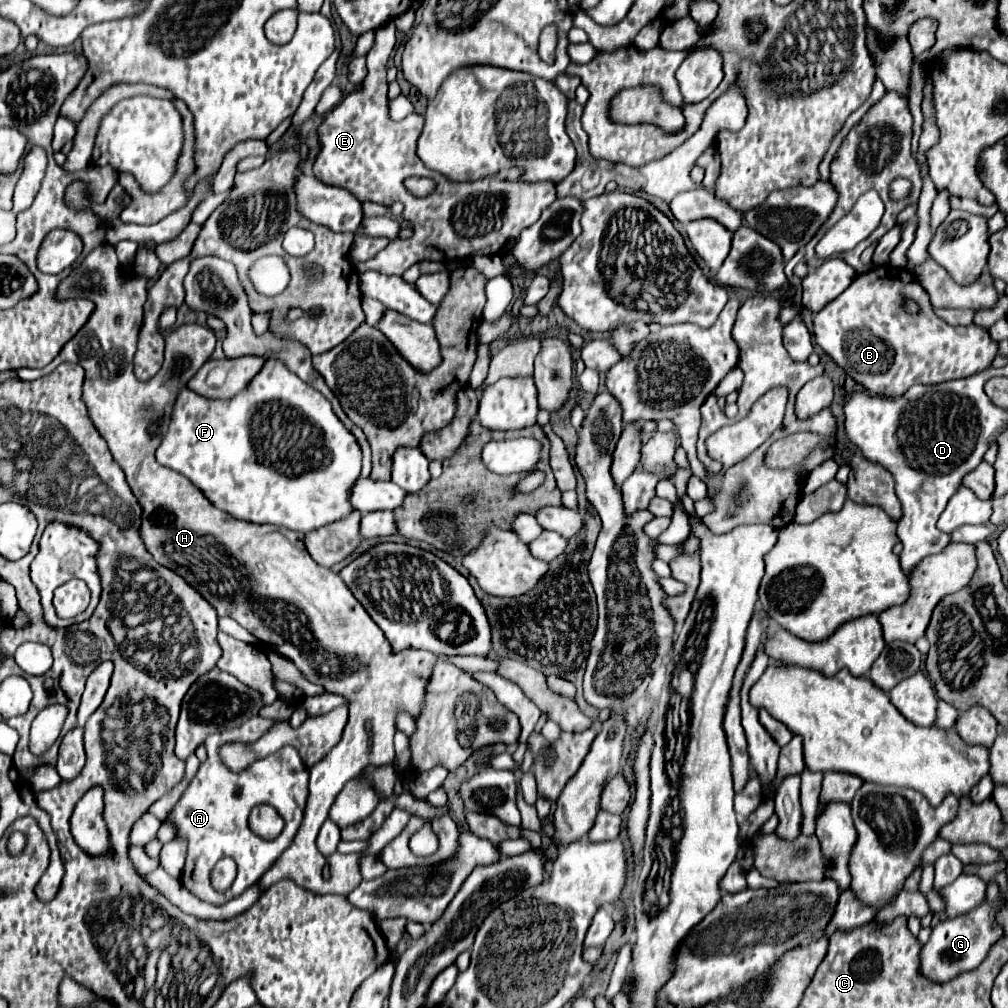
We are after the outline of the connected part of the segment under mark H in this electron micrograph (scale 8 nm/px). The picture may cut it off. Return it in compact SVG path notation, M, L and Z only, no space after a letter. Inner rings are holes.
M78 269L78 293L92 299L96 309L92 317L86 321L84 329L64 345L60 351L60 357L56 357L56 363L72 361L84 367L86 371L86 391L84 401L90 409L90 417L100 431L100 435L106 439L116 463L124 469L128 485L132 487L132 493L138 497L144 513L142 513L142 527L140 535L148 547L148 553L152 557L184 577L216 611L218 617L232 617L242 627L246 627L250 633L254 633L266 647L280 653L282 657L294 661L294 665L300 669L300 673L310 681L322 685L326 691L342 695L350 699L350 723L344 729L342 741L324 757L320 763L316 763L310 769L310 795L304 809L304 821L292 841L292 845L280 855L280 861L264 873L258 881L258 889L266 891L270 885L278 883L280 879L292 879L296 885L300 885L306 891L312 891L316 895L348 895L352 889L356 889L362 883L360 865L358 859L362 855L376 857L380 851L398 837L404 827L410 821L410 813L404 809L394 809L392 815L384 821L384 825L376 830L369 838L368 849L359 853L334 853L332 857L324 857L316 849L316 835L320 831L320 825L328 817L330 803L334 803L336 795L340 793L340 787L346 785L346 781L354 775L358 775L368 765L390 765L394 761L394 733L396 733L396 717L398 711L410 713L412 719L420 717L424 707L424 693L426 685L432 675L432 667L438 661L434 653L418 651L418 649L404 649L396 653L390 645L380 627L372 621L372 617L366 613L366 609L360 605L360 601L352 595L352 591L346 589L344 581L338 573L320 567L308 553L304 545L304 535L296 531L288 531L284 527L276 525L256 525L248 521L240 521L234 517L226 517L224 511L216 509L200 489L192 485L182 473L176 473L168 467L162 467L154 453L158 445L164 439L164 433L170 425L172 405L176 403L176 397L182 387L186 387L186 373L182 373L182 363L178 367L178 361L164 363L164 367L154 375L150 381L138 381L134 377L134 351L138 343L138 329L142 325L142 311L147 299L147 288L128 289L128 277L108 277L106 281L94 281L94 285L88 285L90 281L80 283L80 269ZM234 559L240 563L240 567L234 567ZM332 655L338 657L350 657L354 659L354 667L350 671L340 669L338 675L330 677L328 659Z

